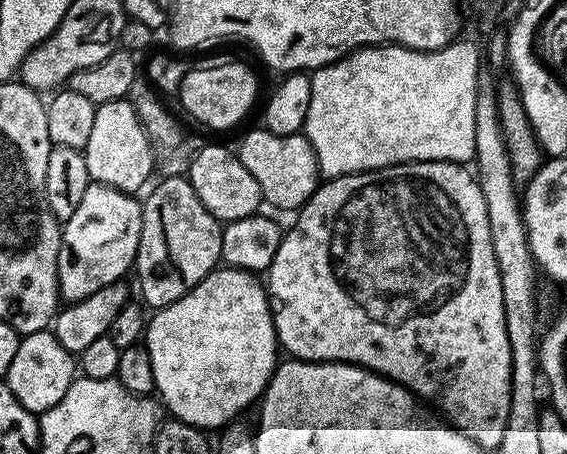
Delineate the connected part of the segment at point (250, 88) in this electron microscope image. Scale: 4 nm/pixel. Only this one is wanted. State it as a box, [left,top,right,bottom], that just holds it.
[176,61,258,129]

